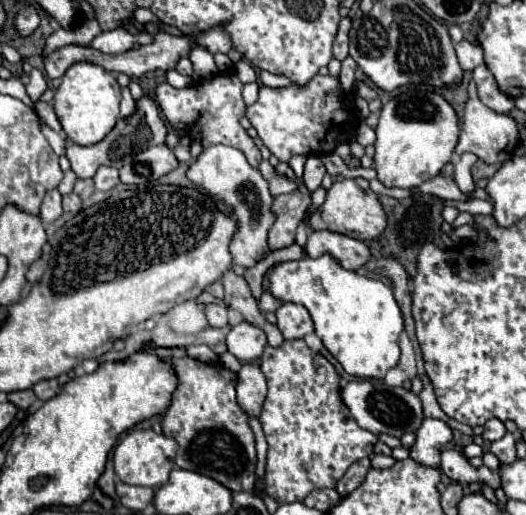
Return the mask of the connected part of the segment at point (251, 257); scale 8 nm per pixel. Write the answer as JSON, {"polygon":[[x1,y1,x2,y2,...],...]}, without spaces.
{"polygon":[[211,145,211,147,205,147,197,159,189,161,187,179,199,185,201,189,205,189,213,199,219,199,229,207,237,223,237,231,229,245,233,263,239,265,241,269,249,269,257,261,261,261,269,249,269,243,267,243,269,229,275,223,275,213,271,209,273,195,261,171,257,167,251,167,239,149,229,145]]}

